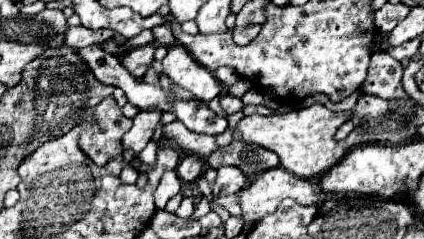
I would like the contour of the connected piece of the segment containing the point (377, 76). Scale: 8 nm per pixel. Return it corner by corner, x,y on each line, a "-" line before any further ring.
378,52
370,60
368,76
360,84
360,90
364,94
376,94
376,96
388,98
388,100
408,98
408,94
404,92
404,88
400,84
403,71
401,63
394,60
388,52

